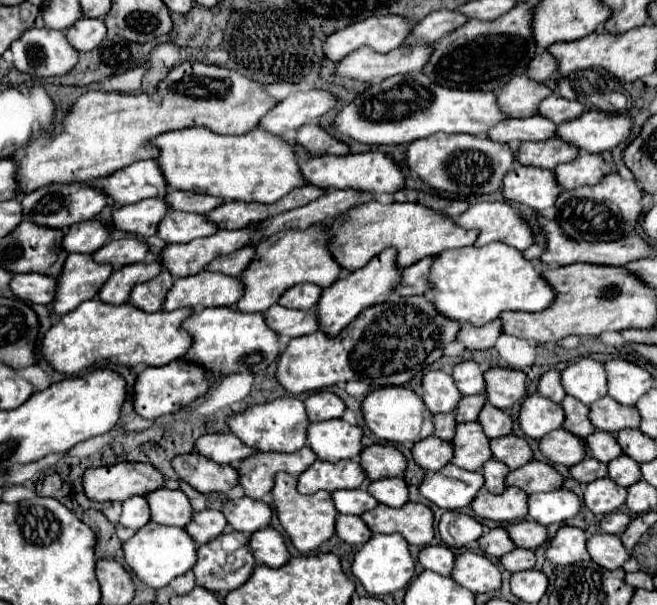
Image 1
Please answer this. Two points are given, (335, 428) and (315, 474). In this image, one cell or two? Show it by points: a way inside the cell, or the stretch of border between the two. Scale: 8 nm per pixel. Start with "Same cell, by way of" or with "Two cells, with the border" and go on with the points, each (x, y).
Two cells, with the border (317, 458), (321, 459), (322, 461), (327, 461), (330, 463), (337, 463), (341, 460), (358, 459)

